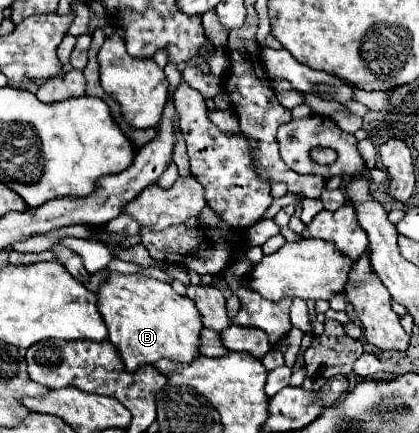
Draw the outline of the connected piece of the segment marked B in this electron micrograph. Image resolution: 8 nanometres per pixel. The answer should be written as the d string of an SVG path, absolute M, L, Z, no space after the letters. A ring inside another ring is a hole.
M111 271L109 279L101 283L97 307L109 329L109 341L119 349L127 371L137 371L141 365L149 365L159 359L171 359L175 363L189 363L201 355L199 353L199 345L201 345L199 341L201 341L201 329L203 329L201 313L197 313L197 307L193 305L189 297L175 293L171 285L165 281L149 279L143 275L121 275L121 273Z

